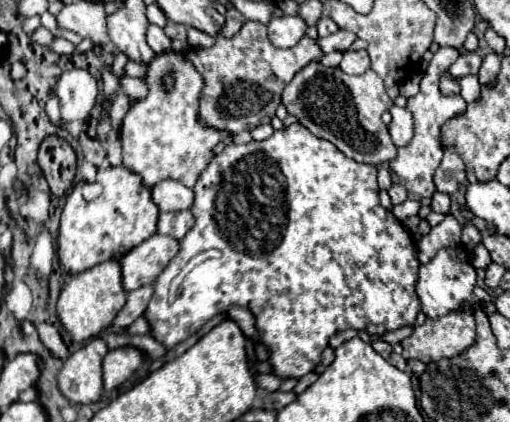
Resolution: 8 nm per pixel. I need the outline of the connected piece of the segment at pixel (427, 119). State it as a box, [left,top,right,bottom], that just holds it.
[388,46,466,200]

